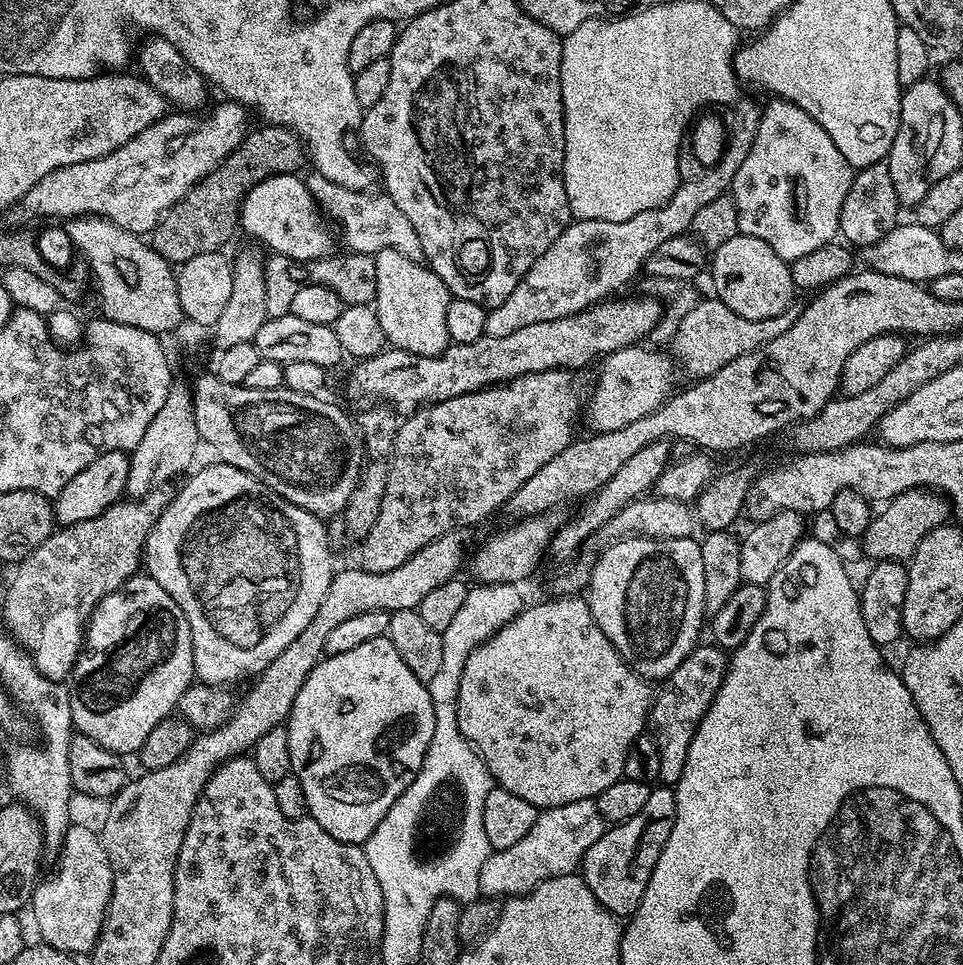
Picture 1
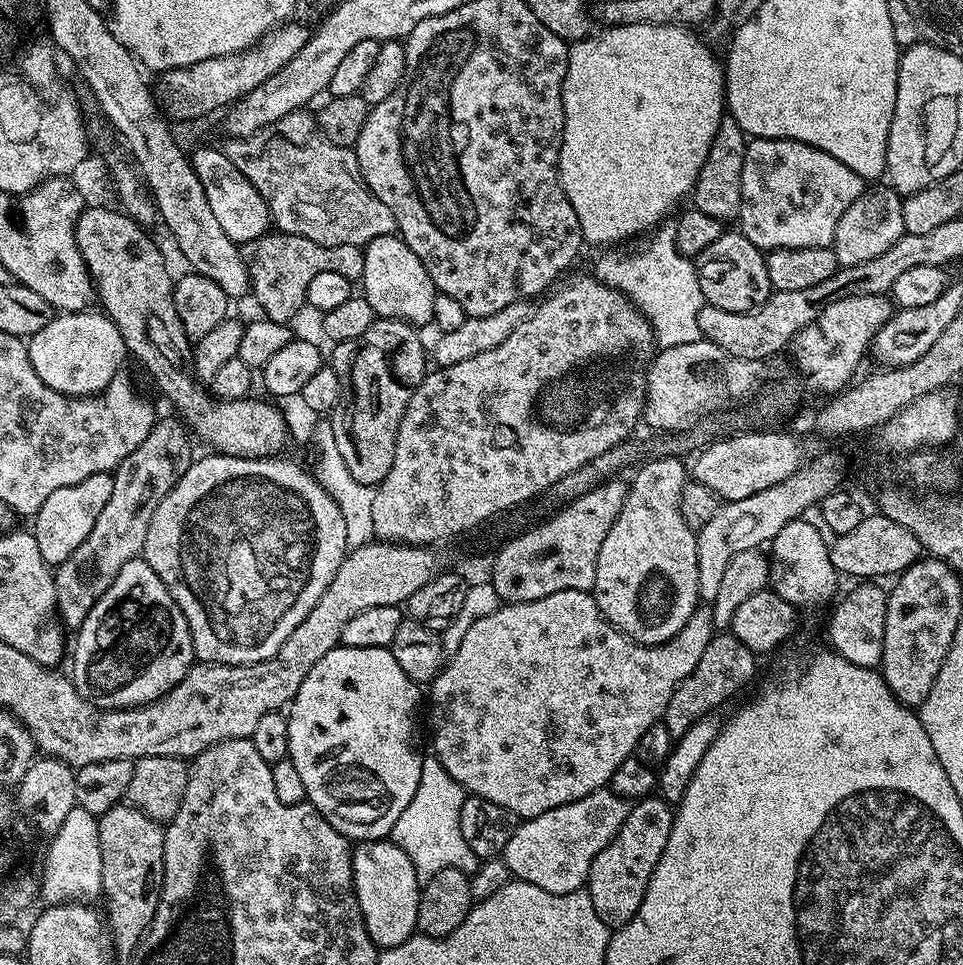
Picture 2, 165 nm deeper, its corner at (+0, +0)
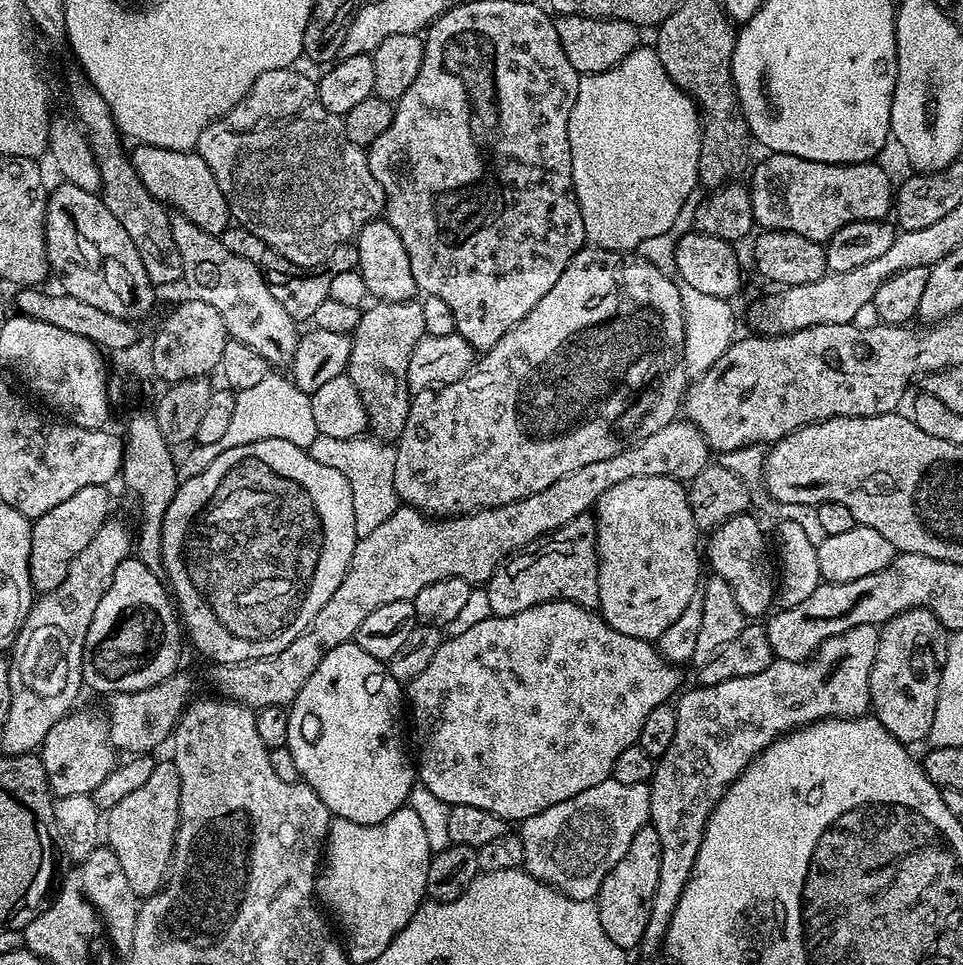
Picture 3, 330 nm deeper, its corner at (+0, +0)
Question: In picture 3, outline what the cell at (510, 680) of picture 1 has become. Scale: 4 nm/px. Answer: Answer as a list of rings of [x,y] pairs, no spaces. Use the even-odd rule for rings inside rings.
[[[548,600],[544,604],[530,606],[518,614],[510,614],[509,616],[490,615],[486,618],[486,622],[478,622],[478,626],[465,630],[463,634],[445,638],[438,646],[438,651],[434,654],[434,658],[430,658],[430,666],[426,666],[426,670],[422,670],[422,674],[418,674],[418,678],[407,681],[406,700],[407,703],[408,700],[412,703],[412,724],[416,727],[416,740],[420,743],[420,760],[418,756],[419,783],[424,784],[426,790],[430,790],[430,794],[436,795],[437,798],[442,798],[442,802],[446,802],[450,806],[454,804],[478,806],[478,810],[490,810],[490,814],[498,814],[498,818],[502,818],[506,822],[512,822],[512,820],[523,822],[523,820],[530,818],[534,814],[542,814],[542,810],[550,810],[550,806],[558,806],[558,802],[566,802],[566,798],[574,798],[574,794],[582,794],[582,790],[590,790],[590,786],[598,786],[598,782],[606,782],[611,777],[612,767],[618,758],[618,754],[622,754],[622,750],[626,750],[639,741],[642,722],[646,722],[646,714],[650,714],[650,710],[654,710],[654,706],[662,706],[669,703],[677,695],[676,687],[680,684],[680,672],[681,669],[673,664],[672,661],[667,660],[653,641],[639,640],[630,634],[622,634],[610,627],[604,620],[604,617],[597,614],[593,609],[583,608],[574,602]]]

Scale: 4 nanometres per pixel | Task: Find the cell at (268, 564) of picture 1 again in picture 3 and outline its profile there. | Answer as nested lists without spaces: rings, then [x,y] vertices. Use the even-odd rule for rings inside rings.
[[[266,438],[262,442],[254,442],[246,446],[234,446],[234,450],[226,450],[222,454],[218,454],[218,458],[214,458],[214,462],[210,462],[206,467],[193,476],[187,477],[177,487],[174,498],[170,502],[170,506],[164,515],[164,521],[161,528],[162,534],[162,572],[166,577],[167,587],[170,589],[171,595],[174,597],[175,607],[178,609],[179,619],[182,621],[183,629],[186,636],[192,639],[192,644],[204,656],[209,656],[209,661],[218,664],[241,664],[247,660],[257,660],[258,658],[266,658],[267,656],[276,656],[282,650],[286,650],[286,646],[290,646],[290,642],[294,642],[294,638],[298,638],[308,629],[310,622],[314,618],[314,614],[318,614],[318,610],[322,610],[322,606],[326,606],[326,602],[330,602],[330,598],[334,594],[334,590],[338,590],[338,586],[342,582],[342,578],[346,574],[346,570],[350,566],[350,558],[354,554],[354,546],[358,539],[355,532],[354,522],[354,497],[350,490],[350,483],[338,470],[332,470],[329,466],[322,466],[316,462],[311,454],[302,448],[296,448],[294,442],[286,442],[282,438]]]

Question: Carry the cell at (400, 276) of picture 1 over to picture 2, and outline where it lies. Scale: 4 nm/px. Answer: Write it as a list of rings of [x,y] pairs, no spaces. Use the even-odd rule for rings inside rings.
[[[393,234],[374,238],[364,249],[364,275],[362,277],[362,295],[366,302],[376,311],[377,317],[386,320],[404,320],[413,326],[432,324],[434,314],[434,298],[437,296],[436,287],[422,266],[422,258],[406,246],[399,235]]]

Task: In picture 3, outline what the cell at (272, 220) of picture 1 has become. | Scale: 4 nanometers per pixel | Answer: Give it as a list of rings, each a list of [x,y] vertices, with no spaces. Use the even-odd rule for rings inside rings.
[[[136,144],[133,149],[130,152],[132,165],[155,200],[165,206],[176,206],[179,215],[194,222],[194,226],[206,230],[211,236],[220,237],[224,233],[224,229],[230,224],[228,203],[222,190],[218,190],[214,174],[210,174],[210,166],[206,166],[206,162],[196,151],[174,152],[149,144]]]

